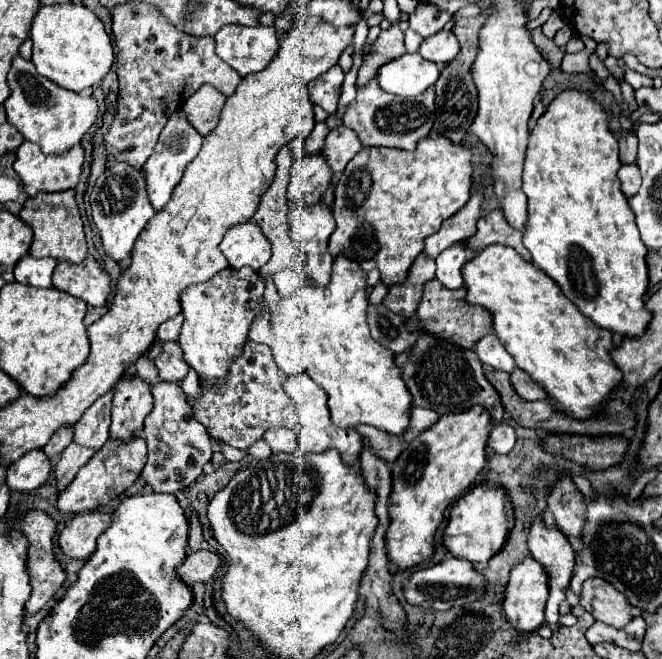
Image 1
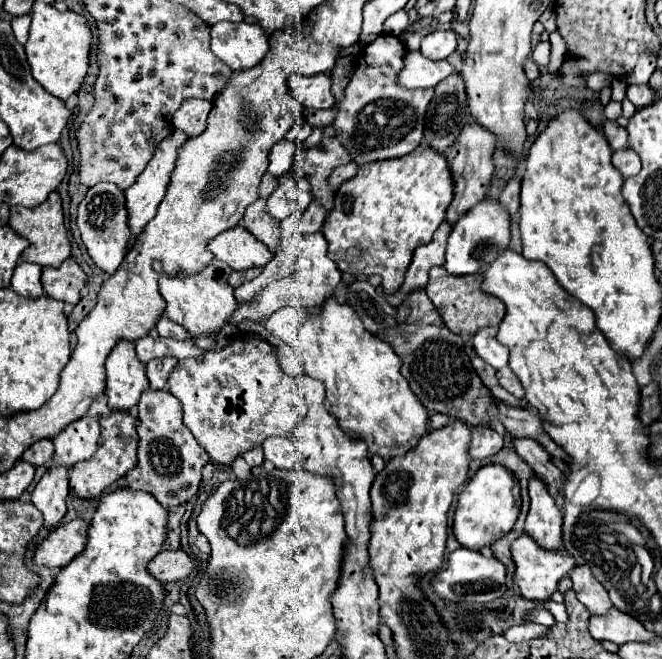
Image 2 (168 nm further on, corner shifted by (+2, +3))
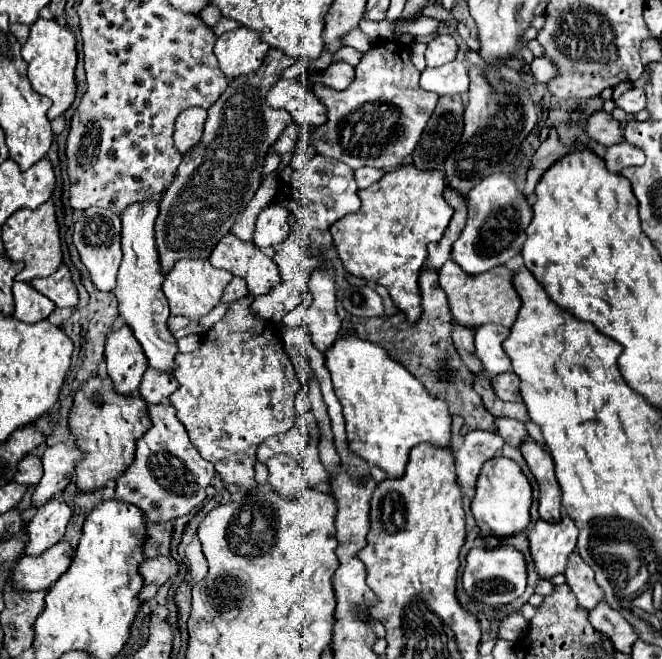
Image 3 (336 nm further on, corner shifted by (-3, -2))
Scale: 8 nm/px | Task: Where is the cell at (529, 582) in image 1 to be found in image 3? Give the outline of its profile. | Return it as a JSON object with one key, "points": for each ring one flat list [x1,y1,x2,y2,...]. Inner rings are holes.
{"points":[[562,516,558,522,546,522,540,518,528,532,528,538,536,570,540,578,548,580,564,572,568,556,576,548,578,530,568,516]]}

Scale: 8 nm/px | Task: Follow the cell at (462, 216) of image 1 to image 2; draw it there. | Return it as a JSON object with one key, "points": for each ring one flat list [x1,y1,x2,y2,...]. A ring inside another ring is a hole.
{"points":[[471,123,467,125,461,135,457,137,453,149,447,153,451,171,455,175,455,199,447,209,447,223,453,227,469,209,473,209,483,197,487,197,491,175,493,175,493,149,495,149,495,135,485,131,481,125]]}

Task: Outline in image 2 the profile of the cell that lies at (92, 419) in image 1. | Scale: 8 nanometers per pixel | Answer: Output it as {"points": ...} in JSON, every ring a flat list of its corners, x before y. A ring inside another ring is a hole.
{"points":[[99,415,81,417,67,425,57,437,53,437,55,455,51,465,69,465,73,467,79,461,95,455,99,447]]}

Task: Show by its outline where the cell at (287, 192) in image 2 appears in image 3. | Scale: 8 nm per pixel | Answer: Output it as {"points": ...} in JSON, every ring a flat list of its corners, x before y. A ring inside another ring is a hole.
{"points":[[270,204,268,208,264,208,256,218,256,228,254,228,252,242,260,250,284,242,288,232,290,232,288,216,290,216,290,212,280,204]]}

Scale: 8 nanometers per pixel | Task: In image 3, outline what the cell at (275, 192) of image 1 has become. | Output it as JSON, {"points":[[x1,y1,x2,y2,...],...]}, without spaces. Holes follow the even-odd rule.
{"points":[[232,278,232,280,228,282,228,286,224,288,224,294,222,294,222,298,220,298,220,304,234,302,234,300,246,296,246,294,248,294,248,290,246,290,244,280,242,280,242,278]]}

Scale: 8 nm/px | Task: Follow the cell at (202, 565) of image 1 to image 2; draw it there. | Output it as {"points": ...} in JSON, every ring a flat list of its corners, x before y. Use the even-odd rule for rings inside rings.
{"points":[[183,549,179,551,161,551,151,563,149,571,163,583,187,579,195,571,195,559,185,553]]}

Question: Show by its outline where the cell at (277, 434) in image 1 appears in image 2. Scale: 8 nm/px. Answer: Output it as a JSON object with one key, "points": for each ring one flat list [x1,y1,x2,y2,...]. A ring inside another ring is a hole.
{"points":[[269,437,263,443,263,451,265,451,265,459,269,459,275,467,279,469,297,469,297,459,291,459,289,455,295,451,291,439,287,437]]}

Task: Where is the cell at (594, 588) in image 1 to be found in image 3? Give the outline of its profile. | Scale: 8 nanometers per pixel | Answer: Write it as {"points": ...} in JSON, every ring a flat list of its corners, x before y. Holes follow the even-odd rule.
{"points":[[576,552,570,554,564,576,566,576,566,584,572,588,572,592,578,598,578,604,582,608,590,610,600,600,604,600,604,594,594,580,594,570,590,570,586,566,586,562,580,558,580,554,576,554]]}

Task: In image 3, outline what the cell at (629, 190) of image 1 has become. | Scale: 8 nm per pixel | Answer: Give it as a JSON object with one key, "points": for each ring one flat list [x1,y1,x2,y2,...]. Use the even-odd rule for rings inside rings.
{"points":[[620,142,616,146,610,146,606,150,606,156,604,156,604,162,606,162,606,168,610,172,620,172,622,168,628,168,628,166,642,166,644,164,644,154,628,144,628,142]]}

